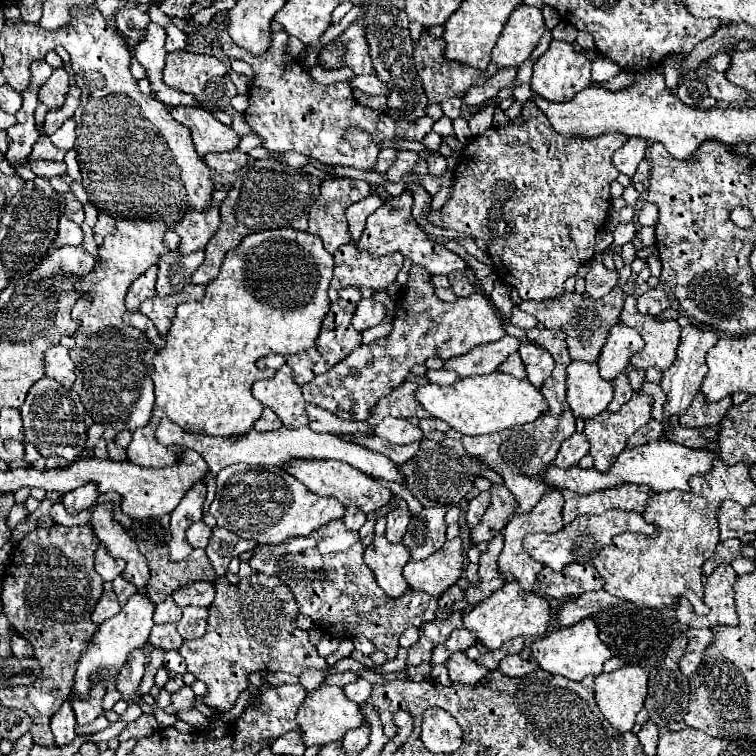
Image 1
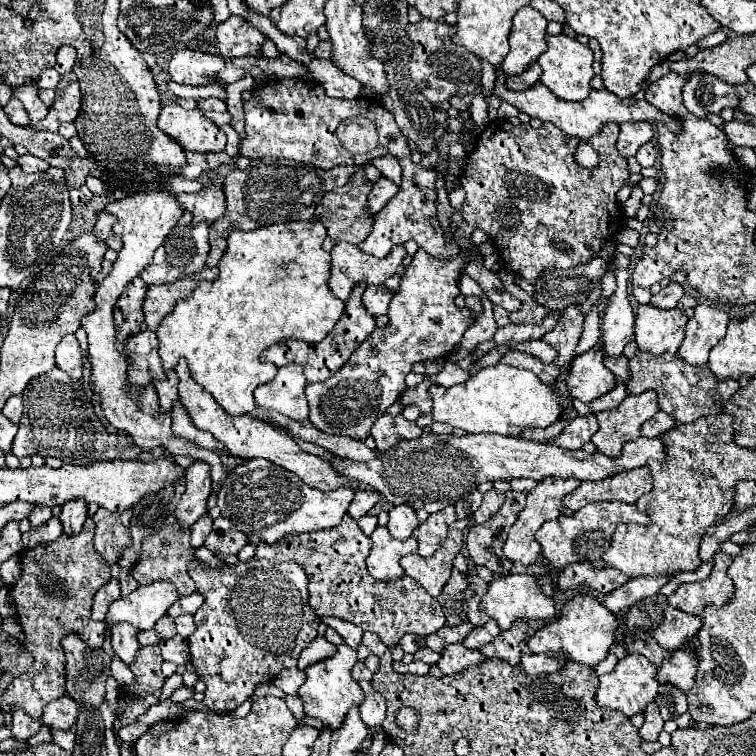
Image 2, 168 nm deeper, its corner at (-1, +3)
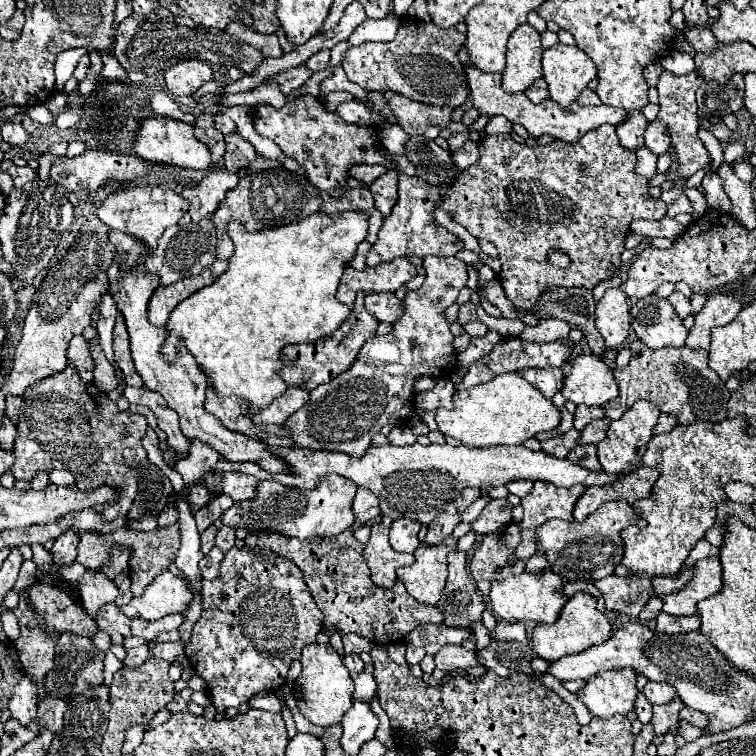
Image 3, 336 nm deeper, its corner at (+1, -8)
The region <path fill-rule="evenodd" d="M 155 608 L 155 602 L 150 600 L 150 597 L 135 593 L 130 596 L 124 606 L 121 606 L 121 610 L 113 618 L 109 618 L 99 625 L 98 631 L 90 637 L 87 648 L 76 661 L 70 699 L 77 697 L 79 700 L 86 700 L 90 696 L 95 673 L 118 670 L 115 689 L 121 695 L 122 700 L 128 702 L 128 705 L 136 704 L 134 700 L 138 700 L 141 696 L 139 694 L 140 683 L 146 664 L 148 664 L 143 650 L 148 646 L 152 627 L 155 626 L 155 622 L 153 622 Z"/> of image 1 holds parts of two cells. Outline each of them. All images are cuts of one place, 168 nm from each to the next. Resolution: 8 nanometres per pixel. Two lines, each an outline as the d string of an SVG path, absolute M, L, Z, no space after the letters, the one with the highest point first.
M135 593L113 618L99 625L98 631L90 637L87 648L76 661L70 699L77 697L79 700L86 700L90 696L95 673L104 673L108 670L121 671L133 652L143 651L148 646L152 627L155 626L153 622L155 608L155 602L150 600L150 597Z
M138 650L130 655L126 666L118 671L116 676L116 690L121 695L122 700L128 702L128 705L134 706L140 698L139 689L140 683L145 673L147 660L143 651Z

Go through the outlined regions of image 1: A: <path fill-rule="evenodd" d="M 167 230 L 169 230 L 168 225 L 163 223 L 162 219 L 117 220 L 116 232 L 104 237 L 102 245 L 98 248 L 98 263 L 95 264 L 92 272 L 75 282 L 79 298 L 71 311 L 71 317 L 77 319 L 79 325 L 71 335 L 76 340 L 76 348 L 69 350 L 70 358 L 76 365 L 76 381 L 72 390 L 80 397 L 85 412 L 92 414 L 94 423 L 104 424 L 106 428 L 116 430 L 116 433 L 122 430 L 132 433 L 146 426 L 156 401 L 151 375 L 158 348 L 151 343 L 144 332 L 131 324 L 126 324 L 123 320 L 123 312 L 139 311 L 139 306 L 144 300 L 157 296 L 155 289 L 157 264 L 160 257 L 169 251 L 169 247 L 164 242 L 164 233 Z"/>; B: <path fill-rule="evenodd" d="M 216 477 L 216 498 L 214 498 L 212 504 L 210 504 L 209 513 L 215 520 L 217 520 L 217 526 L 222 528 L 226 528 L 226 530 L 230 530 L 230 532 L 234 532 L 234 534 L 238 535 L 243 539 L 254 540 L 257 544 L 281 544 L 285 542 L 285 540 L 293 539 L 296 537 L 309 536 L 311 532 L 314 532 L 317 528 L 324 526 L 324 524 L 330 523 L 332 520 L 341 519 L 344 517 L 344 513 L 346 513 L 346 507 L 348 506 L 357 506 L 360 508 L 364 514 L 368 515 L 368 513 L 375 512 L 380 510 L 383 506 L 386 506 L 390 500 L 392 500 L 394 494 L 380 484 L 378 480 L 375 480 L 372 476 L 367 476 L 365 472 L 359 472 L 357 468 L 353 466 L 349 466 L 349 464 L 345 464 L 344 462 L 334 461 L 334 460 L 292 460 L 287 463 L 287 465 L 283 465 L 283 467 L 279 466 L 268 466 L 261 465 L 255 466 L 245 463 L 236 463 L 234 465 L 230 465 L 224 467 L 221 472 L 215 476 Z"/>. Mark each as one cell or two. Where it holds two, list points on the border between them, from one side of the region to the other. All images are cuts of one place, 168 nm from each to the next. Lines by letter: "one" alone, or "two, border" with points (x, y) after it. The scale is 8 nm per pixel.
A: two, border (156, 265), (148, 267), (127, 289), (124, 298), (127, 310)
B: two, border (283, 466), (314, 494), (333, 497), (345, 507)

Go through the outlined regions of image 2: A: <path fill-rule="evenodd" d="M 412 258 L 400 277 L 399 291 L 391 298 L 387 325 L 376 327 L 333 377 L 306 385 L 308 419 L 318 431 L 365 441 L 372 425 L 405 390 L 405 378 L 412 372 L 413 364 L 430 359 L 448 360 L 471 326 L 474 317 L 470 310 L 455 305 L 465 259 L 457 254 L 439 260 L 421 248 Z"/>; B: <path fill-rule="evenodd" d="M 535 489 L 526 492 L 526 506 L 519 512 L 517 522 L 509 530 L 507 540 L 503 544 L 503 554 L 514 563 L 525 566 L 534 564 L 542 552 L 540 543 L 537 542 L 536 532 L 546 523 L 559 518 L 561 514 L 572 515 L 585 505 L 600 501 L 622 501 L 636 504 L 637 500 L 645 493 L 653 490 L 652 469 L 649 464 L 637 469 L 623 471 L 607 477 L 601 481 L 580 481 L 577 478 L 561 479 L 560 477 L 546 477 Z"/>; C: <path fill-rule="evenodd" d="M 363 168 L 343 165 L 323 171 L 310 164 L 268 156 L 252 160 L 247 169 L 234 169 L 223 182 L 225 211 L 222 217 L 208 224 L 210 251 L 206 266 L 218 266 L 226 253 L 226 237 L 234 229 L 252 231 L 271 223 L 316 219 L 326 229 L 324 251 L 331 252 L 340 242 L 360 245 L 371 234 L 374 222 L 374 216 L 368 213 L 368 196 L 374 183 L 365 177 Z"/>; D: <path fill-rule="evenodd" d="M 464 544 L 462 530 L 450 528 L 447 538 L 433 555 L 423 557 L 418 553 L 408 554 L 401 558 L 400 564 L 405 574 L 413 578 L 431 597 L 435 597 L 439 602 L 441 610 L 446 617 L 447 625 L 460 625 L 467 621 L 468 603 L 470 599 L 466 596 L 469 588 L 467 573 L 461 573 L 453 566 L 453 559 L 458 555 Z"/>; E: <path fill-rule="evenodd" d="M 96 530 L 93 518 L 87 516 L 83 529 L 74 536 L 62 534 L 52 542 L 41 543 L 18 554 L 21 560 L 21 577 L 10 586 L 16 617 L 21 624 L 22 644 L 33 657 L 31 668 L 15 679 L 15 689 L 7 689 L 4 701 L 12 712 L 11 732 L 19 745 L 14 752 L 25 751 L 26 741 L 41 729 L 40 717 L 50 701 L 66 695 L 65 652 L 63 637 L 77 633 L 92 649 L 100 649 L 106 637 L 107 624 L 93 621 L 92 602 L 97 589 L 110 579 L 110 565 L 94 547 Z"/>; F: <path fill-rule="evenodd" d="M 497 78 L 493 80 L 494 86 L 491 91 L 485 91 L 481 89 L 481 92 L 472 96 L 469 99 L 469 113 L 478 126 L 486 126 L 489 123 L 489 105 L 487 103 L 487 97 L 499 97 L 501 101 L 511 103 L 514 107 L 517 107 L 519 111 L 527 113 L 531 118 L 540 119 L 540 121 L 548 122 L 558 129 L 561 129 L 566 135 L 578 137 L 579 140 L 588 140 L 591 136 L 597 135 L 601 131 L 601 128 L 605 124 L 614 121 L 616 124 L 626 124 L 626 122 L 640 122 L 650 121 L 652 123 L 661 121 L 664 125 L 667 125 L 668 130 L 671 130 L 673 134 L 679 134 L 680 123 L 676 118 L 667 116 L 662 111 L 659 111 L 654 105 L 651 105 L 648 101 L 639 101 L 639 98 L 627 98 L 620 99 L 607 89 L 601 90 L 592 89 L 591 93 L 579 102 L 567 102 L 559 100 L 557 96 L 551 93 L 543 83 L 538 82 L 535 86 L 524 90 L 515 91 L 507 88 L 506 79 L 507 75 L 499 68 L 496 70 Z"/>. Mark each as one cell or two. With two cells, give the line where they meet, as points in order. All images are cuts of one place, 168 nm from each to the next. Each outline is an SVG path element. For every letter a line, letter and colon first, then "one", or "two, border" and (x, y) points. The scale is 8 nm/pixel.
A: one
B: two, border (582, 482), (562, 500), (573, 511)
C: two, border (362, 170), (359, 168), (341, 186), (334, 187), (320, 199), (313, 213), (315, 218)
D: two, border (453, 567), (445, 583), (436, 598)
E: two, border (10, 706), (13, 703), (18, 704), (29, 715), (39, 720)
F: one

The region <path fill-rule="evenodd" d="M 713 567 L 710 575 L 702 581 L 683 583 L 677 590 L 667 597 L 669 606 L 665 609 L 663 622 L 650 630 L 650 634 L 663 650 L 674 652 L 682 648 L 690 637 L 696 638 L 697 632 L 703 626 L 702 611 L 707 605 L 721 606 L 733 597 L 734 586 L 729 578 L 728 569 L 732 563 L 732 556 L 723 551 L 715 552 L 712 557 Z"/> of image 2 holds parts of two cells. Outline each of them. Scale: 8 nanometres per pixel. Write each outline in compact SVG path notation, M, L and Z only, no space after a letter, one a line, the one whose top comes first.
M723 551L715 552L710 575L702 581L683 583L667 597L669 606L691 615L701 615L707 605L721 606L733 597L734 586L728 569L732 556Z
M668 606L663 622L650 630L650 634L663 650L674 652L682 648L690 637L696 638L703 626L701 615L691 615Z

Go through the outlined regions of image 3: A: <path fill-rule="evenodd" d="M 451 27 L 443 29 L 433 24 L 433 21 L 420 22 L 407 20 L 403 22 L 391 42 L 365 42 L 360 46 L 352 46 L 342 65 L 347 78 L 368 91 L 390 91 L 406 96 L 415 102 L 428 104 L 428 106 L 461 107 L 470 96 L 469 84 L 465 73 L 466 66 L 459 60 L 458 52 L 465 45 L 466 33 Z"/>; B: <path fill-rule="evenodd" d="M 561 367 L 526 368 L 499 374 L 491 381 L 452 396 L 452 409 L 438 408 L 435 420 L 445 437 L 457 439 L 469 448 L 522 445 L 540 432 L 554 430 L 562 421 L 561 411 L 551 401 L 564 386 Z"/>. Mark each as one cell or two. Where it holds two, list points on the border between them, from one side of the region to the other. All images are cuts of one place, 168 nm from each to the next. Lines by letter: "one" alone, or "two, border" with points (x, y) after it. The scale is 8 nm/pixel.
A: one
B: two, border (517, 372), (534, 385), (550, 399)

